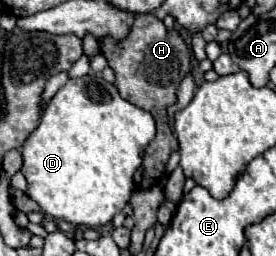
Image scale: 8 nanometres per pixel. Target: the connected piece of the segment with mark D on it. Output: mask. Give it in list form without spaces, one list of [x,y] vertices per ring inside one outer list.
[[[100,74],[70,78],[48,102],[38,128],[22,146],[22,174],[28,180],[28,196],[40,204],[46,214],[72,222],[74,226],[102,226],[114,214],[122,212],[134,192],[134,172],[142,164],[142,153],[154,138],[156,126],[150,112],[130,104],[118,94],[118,88]]]

